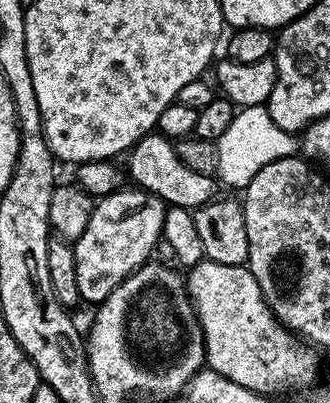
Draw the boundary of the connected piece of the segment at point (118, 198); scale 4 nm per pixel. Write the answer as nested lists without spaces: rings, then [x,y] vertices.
[[[118,188],[94,205],[83,236],[72,243],[75,276],[82,303],[100,304],[138,268],[150,261],[153,249],[162,241],[166,203],[140,188]]]

